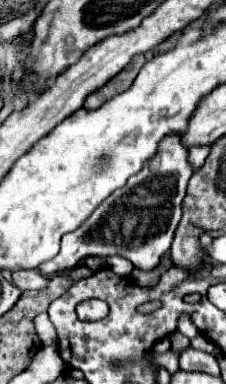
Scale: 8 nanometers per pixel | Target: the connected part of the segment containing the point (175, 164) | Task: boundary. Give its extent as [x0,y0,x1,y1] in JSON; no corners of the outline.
[39,134,193,278]

